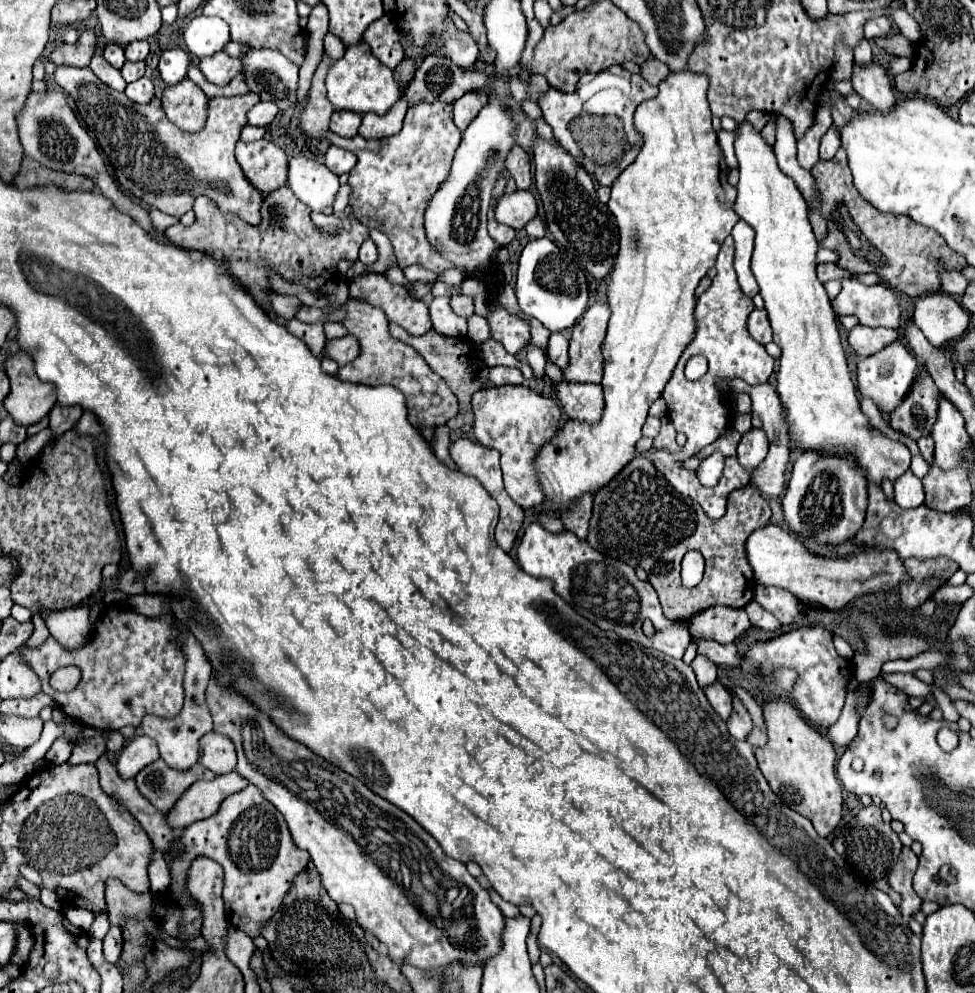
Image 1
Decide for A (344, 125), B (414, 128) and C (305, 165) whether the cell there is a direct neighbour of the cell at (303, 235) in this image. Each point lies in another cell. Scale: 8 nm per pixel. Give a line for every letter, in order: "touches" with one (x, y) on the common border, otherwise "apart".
A: apart
B: touches (358, 219)
C: touches (298, 198)

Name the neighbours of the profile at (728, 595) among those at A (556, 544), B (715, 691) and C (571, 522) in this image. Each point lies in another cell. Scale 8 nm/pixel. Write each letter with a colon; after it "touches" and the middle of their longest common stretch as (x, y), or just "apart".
A: touches (661, 605)
B: apart
C: touches (590, 518)

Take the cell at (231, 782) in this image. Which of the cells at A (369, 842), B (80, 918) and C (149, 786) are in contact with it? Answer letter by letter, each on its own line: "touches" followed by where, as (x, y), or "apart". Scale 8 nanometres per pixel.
A: touches (242, 776)
B: apart
C: touches (186, 790)

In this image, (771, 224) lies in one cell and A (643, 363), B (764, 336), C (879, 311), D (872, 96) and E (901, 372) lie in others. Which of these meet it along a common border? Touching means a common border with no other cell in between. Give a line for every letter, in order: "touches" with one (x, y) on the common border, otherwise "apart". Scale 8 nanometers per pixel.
A: touches (734, 203)
B: touches (769, 323)
C: touches (833, 308)
D: apart
E: touches (856, 390)

